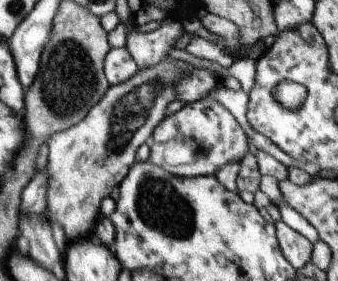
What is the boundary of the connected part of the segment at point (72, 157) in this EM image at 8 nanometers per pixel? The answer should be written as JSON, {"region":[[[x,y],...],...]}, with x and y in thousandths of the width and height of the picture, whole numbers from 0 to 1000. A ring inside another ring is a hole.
{"region":[[[485,206],[426,246],[408,249],[388,278],[361,295],[320,306],[302,345],[266,384],[266,395],[213,452],[151,480],[136,512],[142,523],[136,601],[145,623],[139,658],[139,719],[130,776],[145,794],[145,765],[163,772],[186,815],[195,858],[249,847],[272,836],[284,772],[296,765],[290,733],[296,712],[328,683],[367,637],[388,587],[399,577],[399,544],[420,509],[441,505],[450,463],[488,413],[485,388],[497,367],[518,356],[518,299],[536,270],[550,270],[568,246],[538,214]]]}

